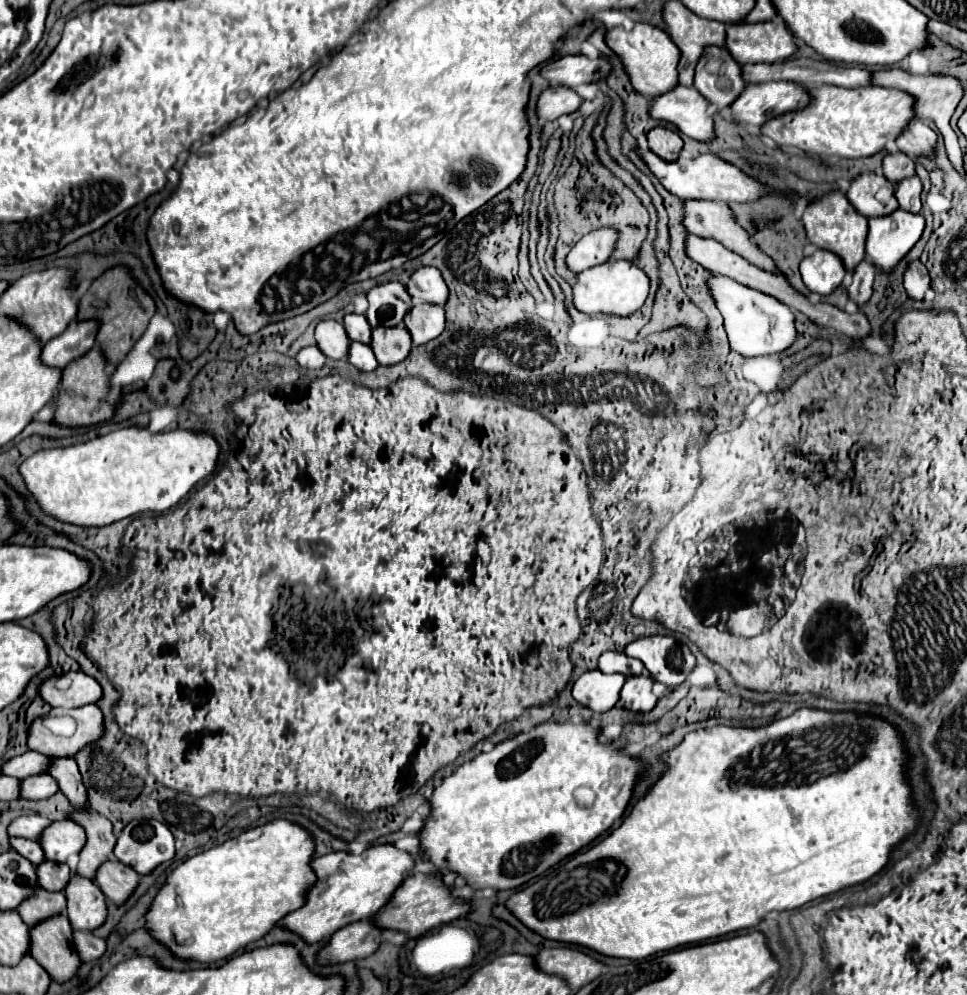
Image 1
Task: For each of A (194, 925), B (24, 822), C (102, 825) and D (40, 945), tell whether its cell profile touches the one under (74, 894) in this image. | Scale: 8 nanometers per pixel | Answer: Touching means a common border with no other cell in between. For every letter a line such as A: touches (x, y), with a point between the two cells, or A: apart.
A: apart
B: apart
C: touches (83, 877)
D: touches (69, 921)

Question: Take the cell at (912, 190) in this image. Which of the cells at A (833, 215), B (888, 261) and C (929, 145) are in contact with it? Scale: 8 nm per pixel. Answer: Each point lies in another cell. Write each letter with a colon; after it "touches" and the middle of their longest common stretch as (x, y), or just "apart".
A: apart
B: touches (908, 211)
C: apart

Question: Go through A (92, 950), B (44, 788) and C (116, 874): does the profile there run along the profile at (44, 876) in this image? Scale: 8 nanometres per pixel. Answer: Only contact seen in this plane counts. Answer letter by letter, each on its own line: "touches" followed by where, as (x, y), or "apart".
A: apart
B: apart
C: apart

